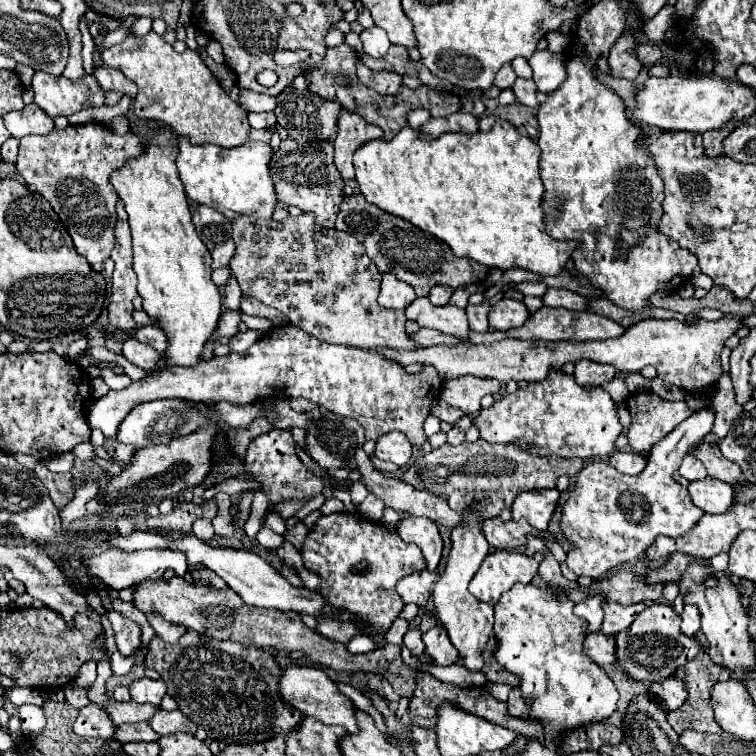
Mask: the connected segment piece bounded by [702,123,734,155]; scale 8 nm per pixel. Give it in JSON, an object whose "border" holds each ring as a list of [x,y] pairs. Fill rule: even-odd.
{"border":[[[726,123],[724,127],[720,129],[714,129],[714,131],[708,131],[704,133],[704,149],[708,155],[722,155],[722,139],[734,129],[734,123]]]}

